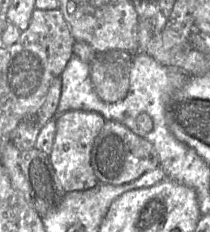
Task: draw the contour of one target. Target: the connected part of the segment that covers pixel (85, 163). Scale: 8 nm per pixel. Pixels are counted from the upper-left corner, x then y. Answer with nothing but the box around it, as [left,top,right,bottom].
[49,110,105,193]

